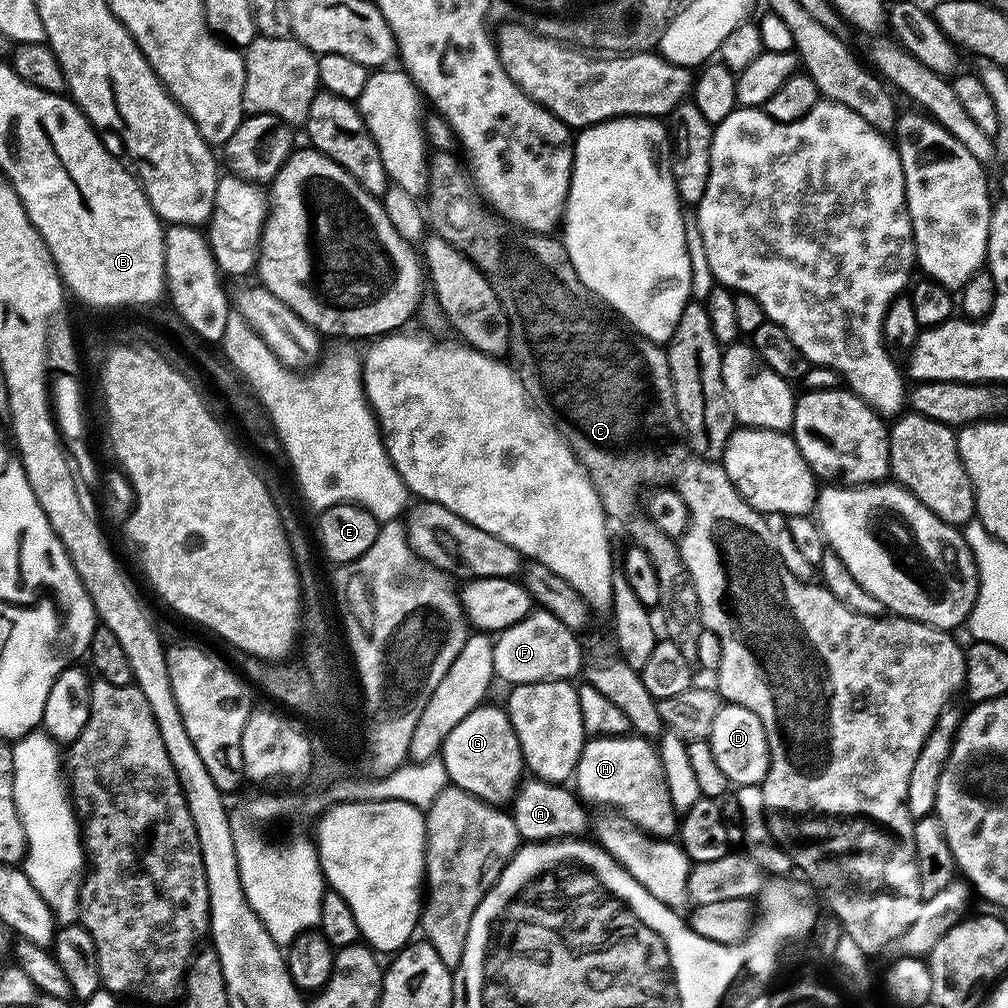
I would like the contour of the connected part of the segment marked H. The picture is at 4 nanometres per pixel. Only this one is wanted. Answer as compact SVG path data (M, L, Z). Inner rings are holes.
M594 736L584 741L584 749L578 758L574 773L574 788L581 801L592 804L609 804L609 809L625 816L631 824L657 838L672 838L678 832L678 813L670 802L670 790L666 790L666 774L662 774L662 762L657 745L644 736Z

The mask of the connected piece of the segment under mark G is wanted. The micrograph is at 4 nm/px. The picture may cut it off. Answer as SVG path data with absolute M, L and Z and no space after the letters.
M493 702L475 708L444 739L442 759L449 781L488 804L504 806L516 795L526 776L522 746L507 711Z

